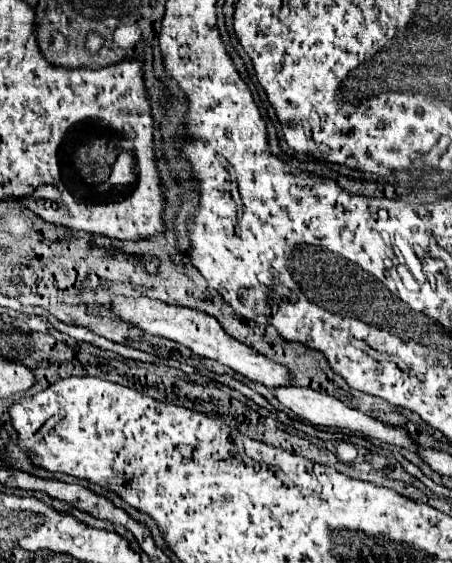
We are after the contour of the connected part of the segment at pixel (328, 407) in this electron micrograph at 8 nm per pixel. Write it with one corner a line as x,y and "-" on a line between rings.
293,386
291,390
273,390
273,394
285,408
289,408
291,412
299,414
301,418
305,418
307,422
311,422
315,426
329,426
329,428
359,432
363,436
371,436
371,438
377,438
377,440
383,440
383,442
395,444
399,448
407,448
407,450
415,452
415,446
407,446
407,442
411,442
413,438
407,434
405,428
387,426
383,422
375,422
375,418
371,418
367,414
359,414
357,410
347,410
347,406
343,406
343,402
335,402
335,398
331,398
327,394
319,394
315,390
307,390
307,388
299,388
299,386

